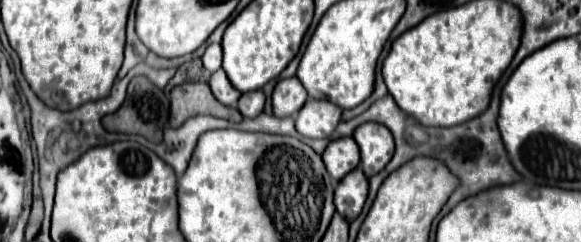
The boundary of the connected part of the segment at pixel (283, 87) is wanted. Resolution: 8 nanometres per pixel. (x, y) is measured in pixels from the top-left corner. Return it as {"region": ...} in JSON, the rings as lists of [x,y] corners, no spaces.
{"region":[[[290,77],[290,79],[280,79],[274,87],[272,93],[272,107],[274,107],[274,115],[276,117],[290,117],[296,115],[302,105],[306,103],[308,95],[306,89],[302,87],[298,77]]]}

